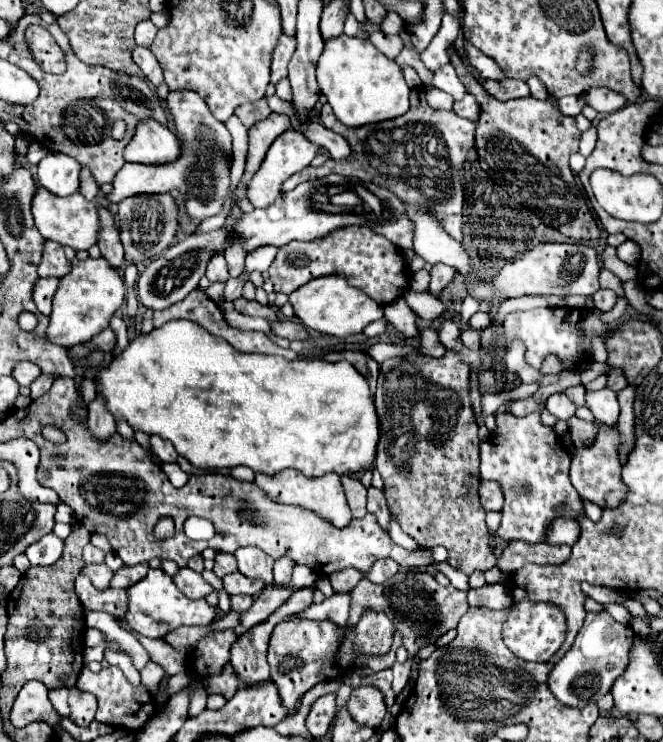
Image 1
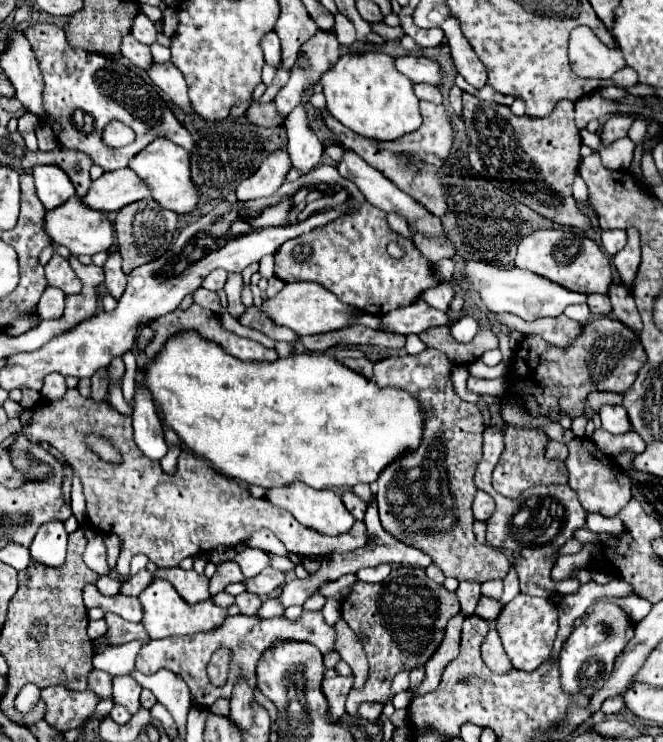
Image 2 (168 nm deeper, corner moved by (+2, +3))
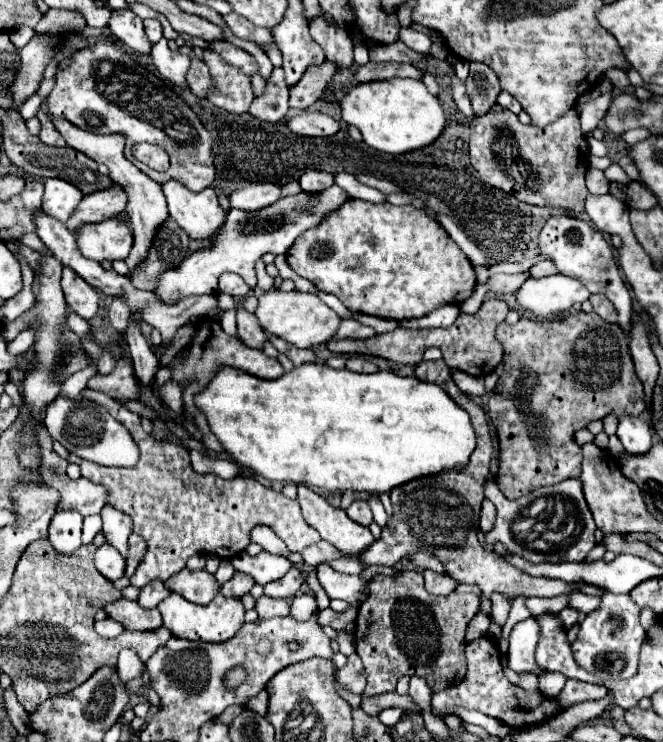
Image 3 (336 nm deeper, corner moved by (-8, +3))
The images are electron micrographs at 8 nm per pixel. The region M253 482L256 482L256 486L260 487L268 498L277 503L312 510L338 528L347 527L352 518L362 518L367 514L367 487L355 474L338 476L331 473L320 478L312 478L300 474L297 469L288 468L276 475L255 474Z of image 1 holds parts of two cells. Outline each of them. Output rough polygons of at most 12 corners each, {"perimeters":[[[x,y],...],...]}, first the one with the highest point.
{"perimeters":[[[288,468],[255,474],[277,503],[304,507],[333,526],[353,516],[341,476]],[[358,475],[341,483],[353,518],[367,514],[367,487]]]}

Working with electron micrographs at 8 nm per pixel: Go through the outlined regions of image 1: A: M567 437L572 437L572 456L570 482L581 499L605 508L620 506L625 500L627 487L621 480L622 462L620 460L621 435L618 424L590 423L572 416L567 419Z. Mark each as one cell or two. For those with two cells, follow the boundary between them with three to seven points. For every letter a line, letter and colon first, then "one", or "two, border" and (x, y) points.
A: two, border (598, 423), (598, 431), (592, 441), (585, 446), (572, 449)

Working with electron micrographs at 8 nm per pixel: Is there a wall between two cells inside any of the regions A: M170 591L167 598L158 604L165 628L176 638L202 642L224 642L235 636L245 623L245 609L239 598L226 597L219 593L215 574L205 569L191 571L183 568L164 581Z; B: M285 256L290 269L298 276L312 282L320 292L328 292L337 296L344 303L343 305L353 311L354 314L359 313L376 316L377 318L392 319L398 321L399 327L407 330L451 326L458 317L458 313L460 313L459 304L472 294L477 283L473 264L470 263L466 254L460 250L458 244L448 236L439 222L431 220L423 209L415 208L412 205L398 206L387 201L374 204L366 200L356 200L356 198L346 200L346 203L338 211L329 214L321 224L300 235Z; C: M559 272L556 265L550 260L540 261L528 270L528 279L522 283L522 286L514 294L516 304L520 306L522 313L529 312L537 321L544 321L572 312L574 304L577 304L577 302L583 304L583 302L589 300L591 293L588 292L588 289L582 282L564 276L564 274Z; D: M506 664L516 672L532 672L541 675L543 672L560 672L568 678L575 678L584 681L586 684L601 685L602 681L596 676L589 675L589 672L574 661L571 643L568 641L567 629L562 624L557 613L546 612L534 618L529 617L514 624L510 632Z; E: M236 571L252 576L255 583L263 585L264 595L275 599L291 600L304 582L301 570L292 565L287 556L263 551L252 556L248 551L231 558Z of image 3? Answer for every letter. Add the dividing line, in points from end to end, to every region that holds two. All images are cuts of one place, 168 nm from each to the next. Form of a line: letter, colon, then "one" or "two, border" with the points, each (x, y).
A: two, border (171, 591), (175, 591), (189, 601), (201, 605), (208, 603), (218, 592)
B: two, border (458, 305), (456, 303), (442, 303), (420, 317), (410, 317), (398, 321)
C: two, border (558, 273), (543, 275), (529, 277)
D: two, border (536, 620), (538, 638), (534, 649), (534, 658), (536, 665), (545, 671)
E: two, border (292, 565), (277, 579), (262, 584)

